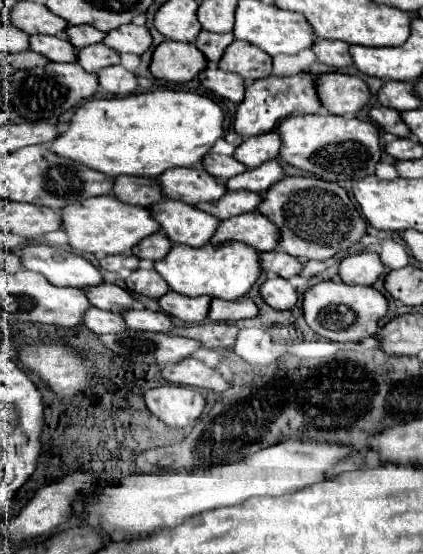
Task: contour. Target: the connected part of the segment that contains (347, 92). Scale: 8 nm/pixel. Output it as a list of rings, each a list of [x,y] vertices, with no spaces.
[[[341,72],[321,74],[317,78],[317,92],[323,108],[341,116],[357,114],[371,100],[369,86],[359,76]]]

